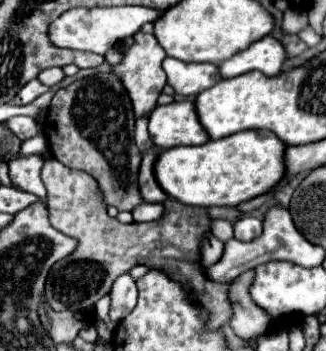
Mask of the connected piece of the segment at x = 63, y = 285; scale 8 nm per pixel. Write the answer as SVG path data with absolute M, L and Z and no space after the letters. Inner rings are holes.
M44 160L44 166L42 166L42 182L48 190L48 214L50 214L50 224L68 234L68 236L74 236L78 240L78 248L64 260L56 262L48 274L48 282L46 282L46 300L48 304L54 308L54 310L86 310L86 308L92 308L102 296L106 296L114 284L114 280L128 272L130 268L138 266L138 264L144 264L148 266L150 270L160 270L160 272L166 272L172 280L178 280L178 284L182 284L184 288L188 288L192 300L196 304L202 304L202 308L206 310L208 314L208 320L206 320L206 330L216 330L220 328L224 322L230 320L232 316L232 304L228 300L228 288L230 288L230 282L226 284L216 284L216 282L210 282L204 272L202 272L202 264L200 264L200 240L206 236L206 232L210 232L210 216L214 218L226 218L226 220L234 220L240 216L240 212L236 208L198 208L198 206L186 206L186 204L180 204L178 200L166 200L164 206L166 206L166 214L164 218L156 220L156 222L144 222L144 224L120 224L116 218L110 218L106 214L106 204L102 200L102 194L100 194L100 188L98 188L98 182L86 174L86 172L80 172L80 170L70 170L66 168L64 164L56 162L56 160Z

